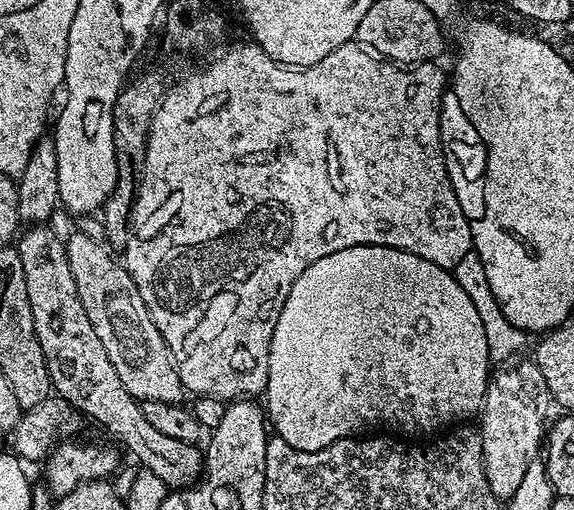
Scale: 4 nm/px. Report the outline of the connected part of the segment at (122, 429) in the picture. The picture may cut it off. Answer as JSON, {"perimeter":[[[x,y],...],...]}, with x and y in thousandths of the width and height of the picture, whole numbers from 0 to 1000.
{"perimeter":[[[57,439],[45,445],[31,465],[28,482],[37,502],[38,531],[44,539],[44,569],[49,575],[52,604],[57,614],[59,655],[71,675],[73,696],[78,698],[80,722],[85,729],[94,771],[115,784],[143,818],[152,814],[172,833],[179,835],[200,861],[211,867],[220,882],[240,904],[239,910],[268,927],[284,941],[293,959],[326,959],[340,951],[352,935],[355,888],[341,871],[319,863],[298,861],[284,853],[274,839],[263,837],[254,822],[249,798],[240,782],[211,751],[202,722],[192,712],[162,635],[155,631],[153,614],[141,596],[134,575],[132,549],[127,547],[125,527],[115,498],[115,476],[82,439]]]}

